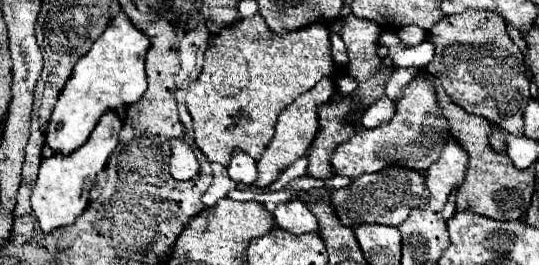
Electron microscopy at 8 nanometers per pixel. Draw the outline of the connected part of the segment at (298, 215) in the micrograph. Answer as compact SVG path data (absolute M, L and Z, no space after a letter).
M301 199L279 203L273 211L273 219L277 227L295 235L317 233L317 219Z

